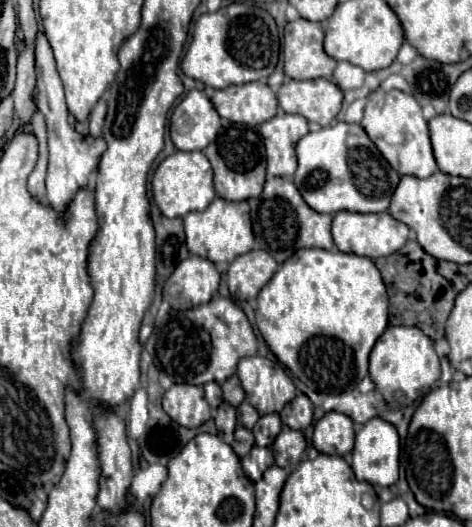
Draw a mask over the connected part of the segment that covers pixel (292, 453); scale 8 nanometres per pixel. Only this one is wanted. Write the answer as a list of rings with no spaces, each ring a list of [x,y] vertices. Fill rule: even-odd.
[[[283,427],[271,449],[275,455],[275,463],[285,471],[293,471],[299,465],[301,455],[305,451],[305,437],[301,431]]]

